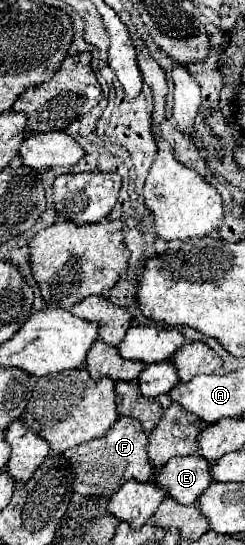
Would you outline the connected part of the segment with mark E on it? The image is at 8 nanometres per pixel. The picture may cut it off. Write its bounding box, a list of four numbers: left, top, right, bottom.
[156,455,212,505]

